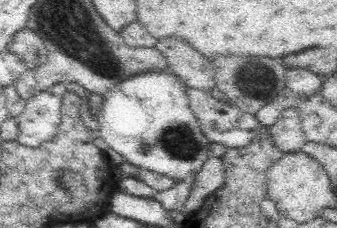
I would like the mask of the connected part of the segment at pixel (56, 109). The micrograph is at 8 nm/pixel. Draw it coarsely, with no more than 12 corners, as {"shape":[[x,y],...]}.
{"shape":[[64,82],[27,99],[17,143],[41,147],[58,132]]}

